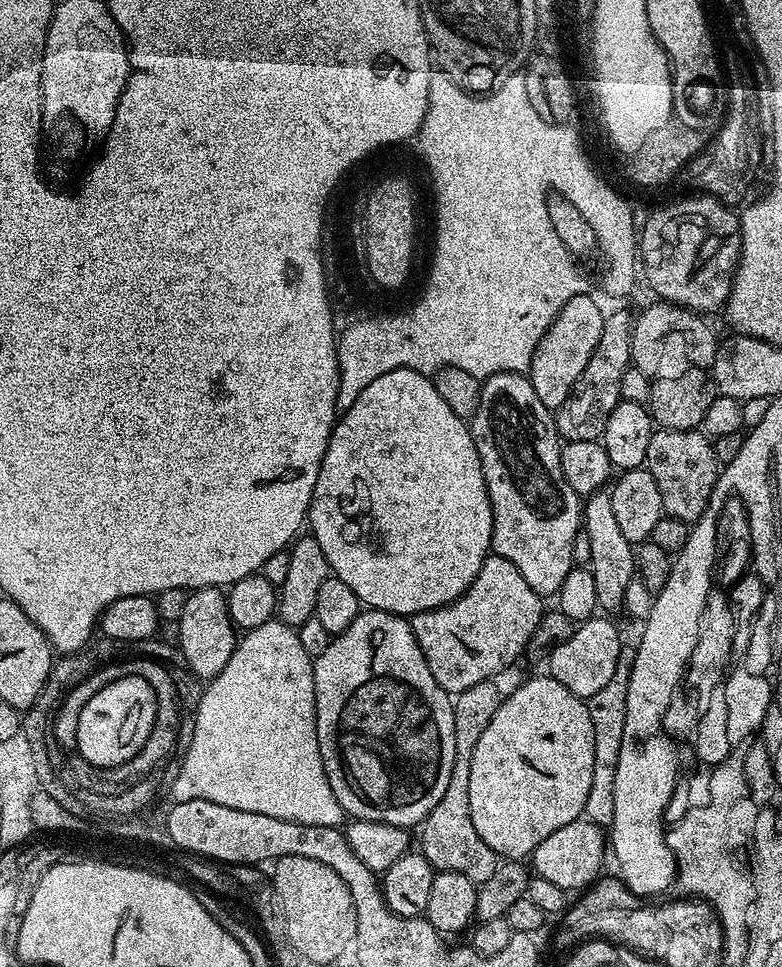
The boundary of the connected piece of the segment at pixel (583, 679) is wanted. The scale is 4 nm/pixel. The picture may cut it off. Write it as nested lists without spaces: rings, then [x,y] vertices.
[[[593,616],[581,623],[565,643],[559,644],[548,657],[549,675],[561,682],[574,695],[587,700],[603,688],[616,670],[623,639],[609,617]]]

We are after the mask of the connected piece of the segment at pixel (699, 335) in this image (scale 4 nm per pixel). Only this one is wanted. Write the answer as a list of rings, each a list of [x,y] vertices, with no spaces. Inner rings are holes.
[[[652,302],[632,326],[632,364],[651,381],[678,378],[687,372],[711,369],[718,339],[703,315],[679,308],[676,304]]]

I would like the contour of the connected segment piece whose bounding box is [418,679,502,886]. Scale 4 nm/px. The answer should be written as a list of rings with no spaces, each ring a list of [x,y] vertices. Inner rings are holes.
[[[495,679],[483,680],[470,690],[455,693],[452,713],[454,714],[454,766],[450,770],[450,782],[442,798],[438,798],[438,806],[430,810],[430,814],[419,825],[419,851],[423,852],[437,872],[453,872],[470,878],[477,886],[484,884],[494,874],[498,857],[482,837],[474,830],[474,818],[470,818],[470,762],[474,758],[474,746],[478,746],[478,738],[490,726],[490,718],[494,718],[494,710],[498,710],[502,699],[502,691]]]

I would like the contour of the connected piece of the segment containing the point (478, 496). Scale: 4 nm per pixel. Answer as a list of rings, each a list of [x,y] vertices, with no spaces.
[[[412,368],[390,370],[390,374],[374,378],[374,382],[370,382],[370,386],[366,386],[366,390],[354,398],[354,406],[339,413],[318,470],[318,482],[314,482],[306,524],[318,546],[322,546],[331,575],[350,586],[361,605],[378,612],[392,612],[405,618],[414,617],[420,612],[433,612],[436,608],[453,604],[472,585],[474,578],[478,578],[478,570],[482,570],[482,562],[489,556],[492,547],[492,507],[482,474],[482,462],[474,446],[471,427],[464,418],[450,410],[425,373],[415,372]]]

